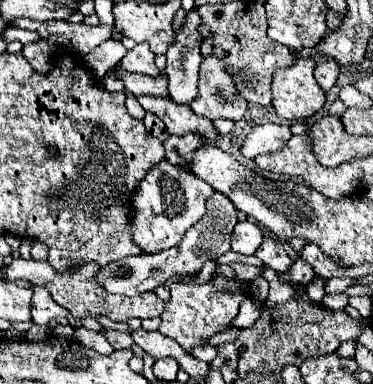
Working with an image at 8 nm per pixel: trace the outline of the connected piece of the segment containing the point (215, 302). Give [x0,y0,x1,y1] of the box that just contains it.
[159,281,247,351]

